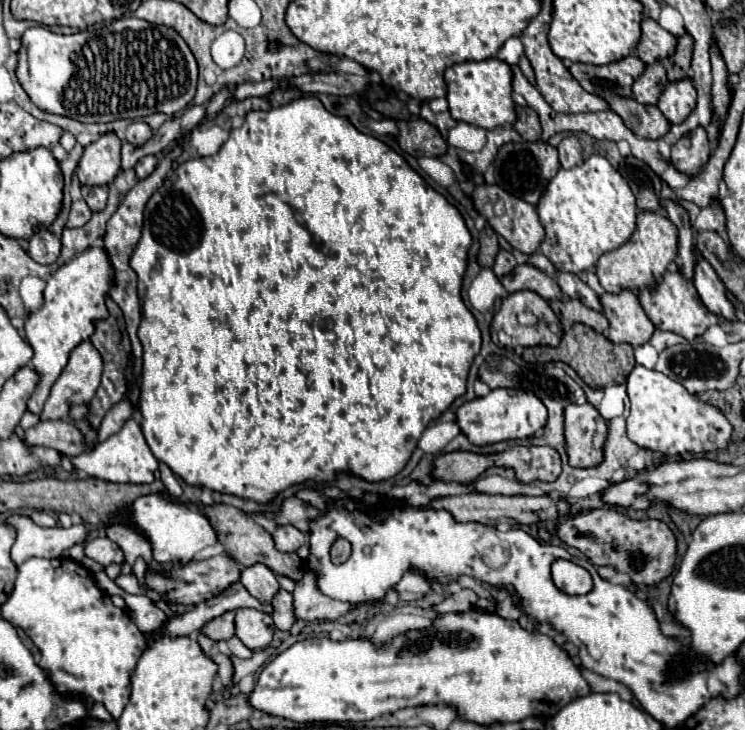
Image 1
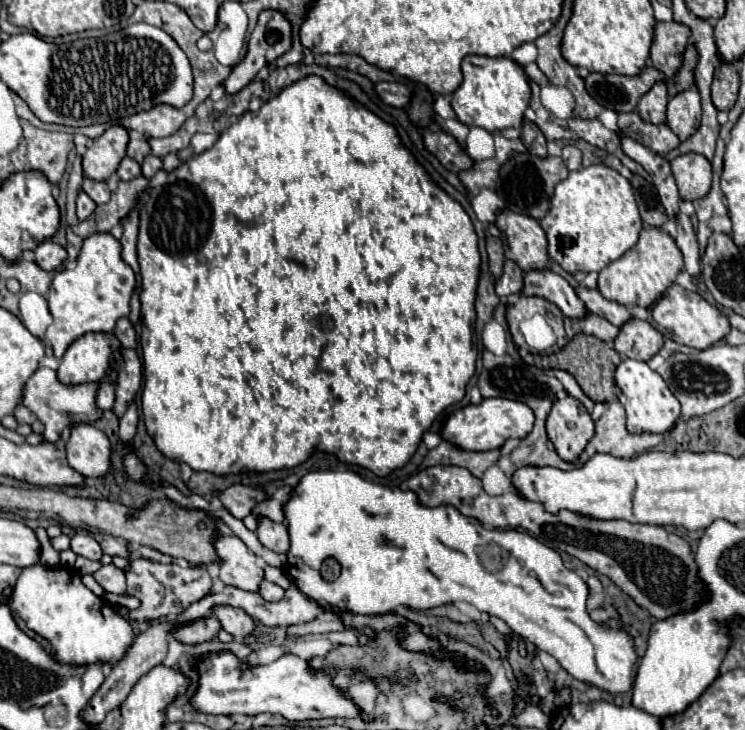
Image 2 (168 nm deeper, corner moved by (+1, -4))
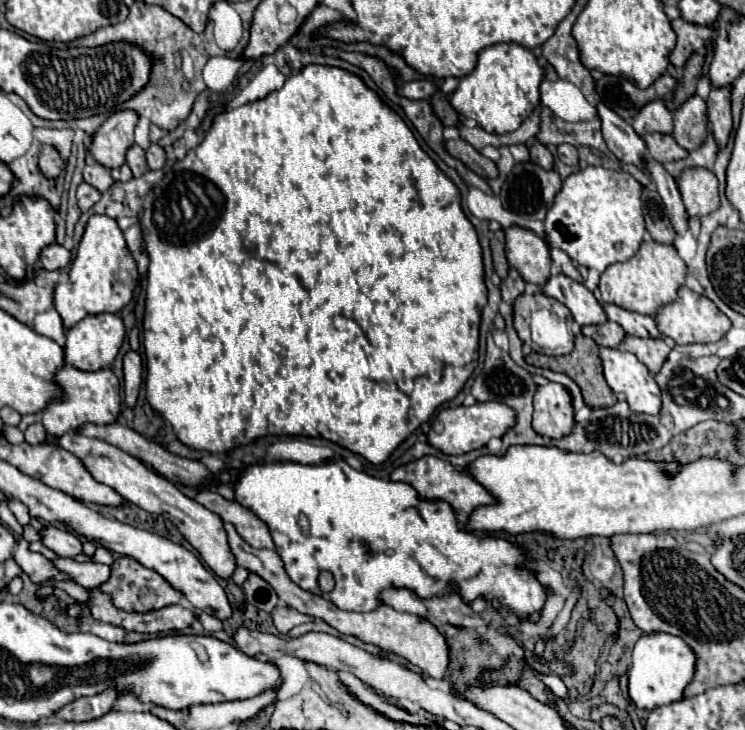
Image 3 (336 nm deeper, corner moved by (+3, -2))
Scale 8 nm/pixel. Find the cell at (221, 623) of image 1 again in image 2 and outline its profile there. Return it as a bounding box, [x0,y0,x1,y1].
[172,617,222,645]

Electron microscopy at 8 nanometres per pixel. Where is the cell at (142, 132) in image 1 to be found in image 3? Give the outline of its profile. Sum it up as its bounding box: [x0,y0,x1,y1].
[126,145,148,177]

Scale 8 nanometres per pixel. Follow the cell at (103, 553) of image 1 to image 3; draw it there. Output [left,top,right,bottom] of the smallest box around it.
[42,527,82,557]

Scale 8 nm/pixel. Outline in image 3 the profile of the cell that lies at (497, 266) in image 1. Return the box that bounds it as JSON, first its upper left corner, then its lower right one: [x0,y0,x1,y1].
[500,267,524,305]

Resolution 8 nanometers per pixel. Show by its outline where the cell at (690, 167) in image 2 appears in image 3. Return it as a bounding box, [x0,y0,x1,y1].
[678,167,718,217]

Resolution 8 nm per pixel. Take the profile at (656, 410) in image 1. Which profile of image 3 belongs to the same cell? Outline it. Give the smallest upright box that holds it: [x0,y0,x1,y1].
[600,347,662,415]

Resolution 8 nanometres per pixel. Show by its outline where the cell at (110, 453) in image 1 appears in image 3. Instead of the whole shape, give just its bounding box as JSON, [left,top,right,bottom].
[124,351,142,409]

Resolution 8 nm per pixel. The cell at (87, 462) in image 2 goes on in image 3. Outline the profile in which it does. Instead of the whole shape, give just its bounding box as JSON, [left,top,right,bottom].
[60,431,238,579]

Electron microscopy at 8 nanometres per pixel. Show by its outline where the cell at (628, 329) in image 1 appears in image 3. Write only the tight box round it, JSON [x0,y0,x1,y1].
[618,335,672,373]

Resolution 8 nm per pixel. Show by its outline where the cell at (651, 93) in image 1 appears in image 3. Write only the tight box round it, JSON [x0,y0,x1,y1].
[632,99,672,135]

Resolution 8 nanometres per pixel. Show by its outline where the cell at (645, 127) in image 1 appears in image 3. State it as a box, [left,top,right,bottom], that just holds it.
[644,133,688,163]

